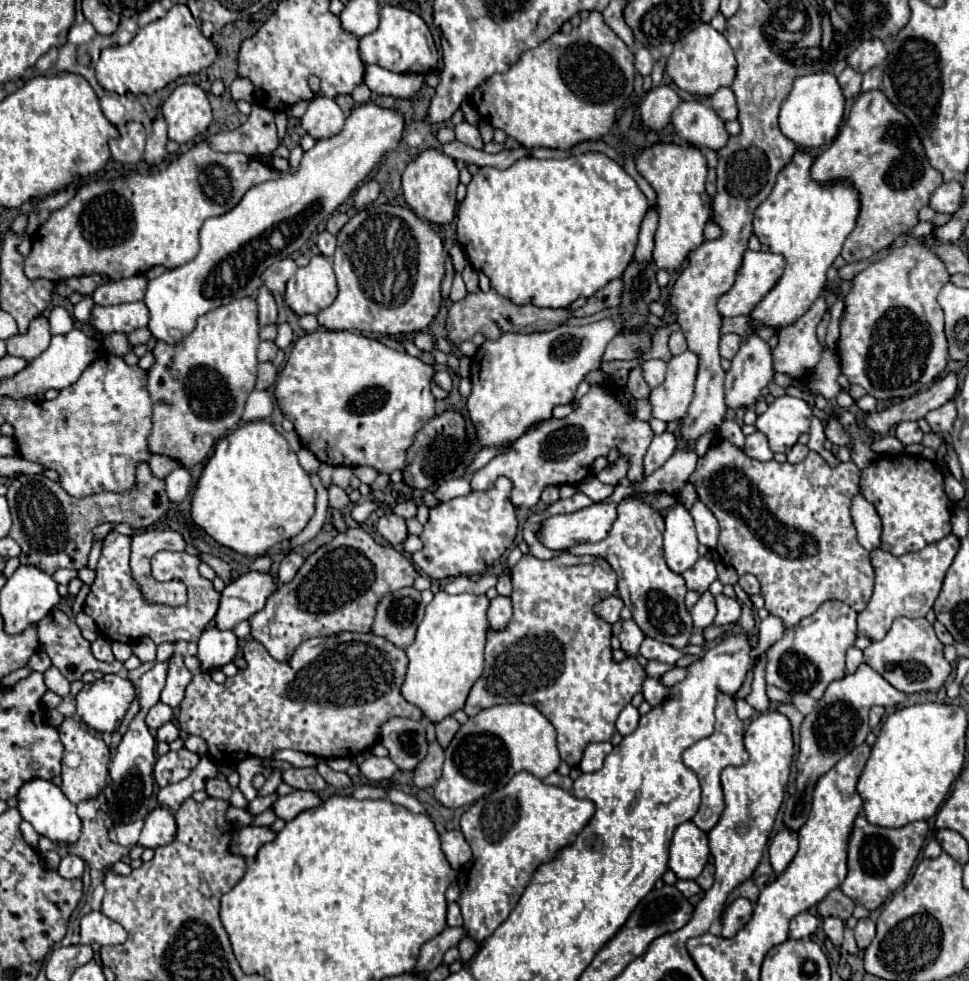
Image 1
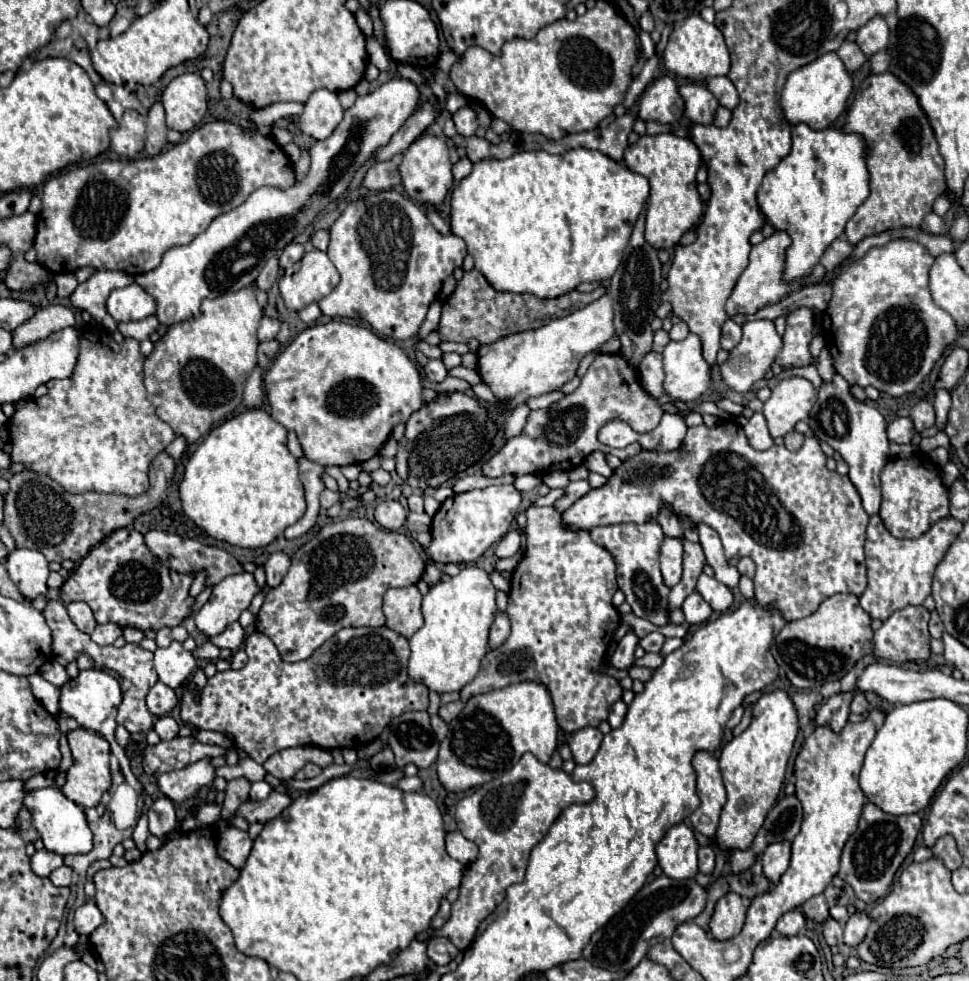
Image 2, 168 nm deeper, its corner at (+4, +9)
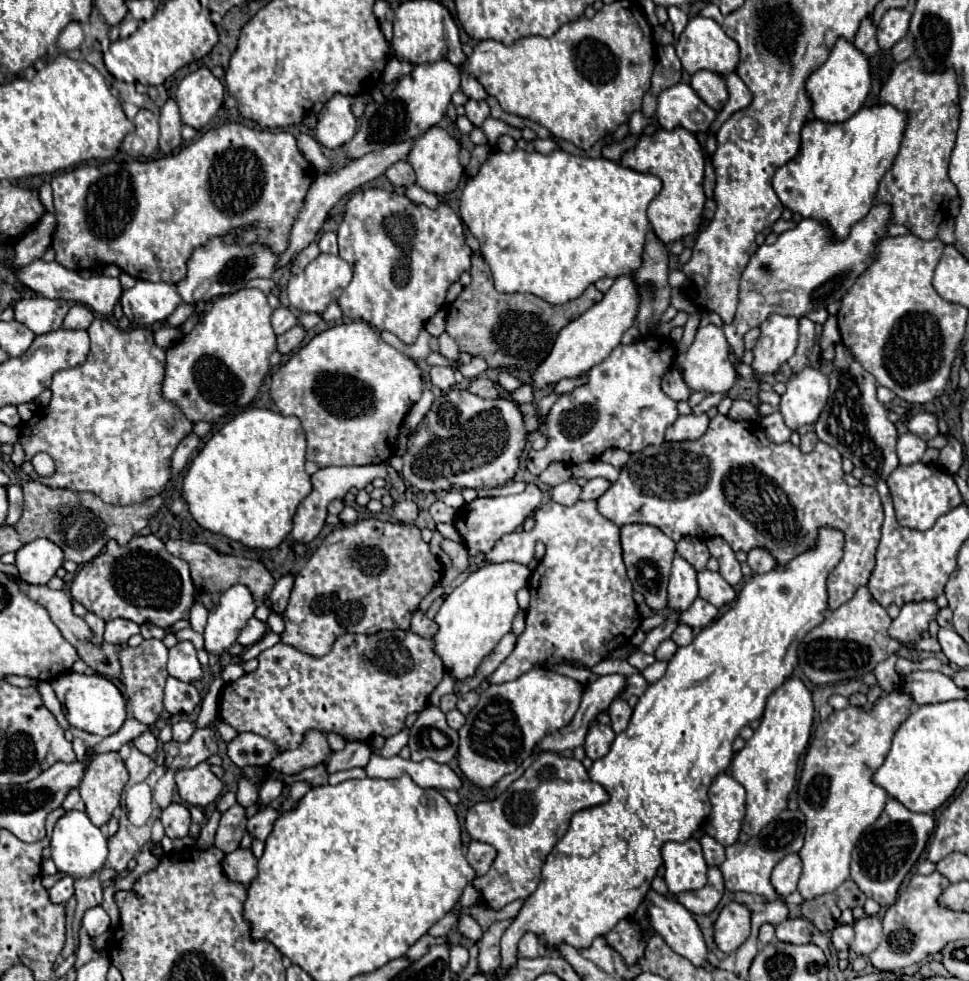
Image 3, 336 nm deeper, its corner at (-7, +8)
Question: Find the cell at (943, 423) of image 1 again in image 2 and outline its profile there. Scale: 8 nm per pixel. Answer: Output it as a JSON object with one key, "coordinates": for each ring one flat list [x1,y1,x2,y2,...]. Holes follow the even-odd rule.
{"coordinates":[[927,401,917,403,917,405,911,409,909,417,911,417,917,433,921,433,923,429,929,429,929,427,935,425,935,411,933,411,933,405,927,403]]}

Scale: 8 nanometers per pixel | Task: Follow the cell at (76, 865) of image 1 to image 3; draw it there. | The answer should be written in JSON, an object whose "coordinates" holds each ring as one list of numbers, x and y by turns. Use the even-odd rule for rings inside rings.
{"coordinates":[[64,876,50,888,50,898,52,902,68,902,68,898,74,896,74,878]]}

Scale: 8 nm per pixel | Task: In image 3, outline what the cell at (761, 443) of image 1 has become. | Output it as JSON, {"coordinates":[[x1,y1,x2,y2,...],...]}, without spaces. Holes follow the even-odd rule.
{"coordinates":[[774,412,774,414,770,414,770,416,764,416,764,418,760,420,760,426,762,426,766,438,768,438,770,442,774,442,774,444,782,444,782,442,788,442,788,440,790,440,792,430,788,430,788,428,784,426,784,420,782,420,782,414,780,414,780,412]]}

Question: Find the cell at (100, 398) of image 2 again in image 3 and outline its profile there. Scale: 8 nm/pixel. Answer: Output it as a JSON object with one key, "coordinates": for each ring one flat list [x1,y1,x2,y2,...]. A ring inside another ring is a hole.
{"coordinates":[[96,318,90,328,90,354,88,360,70,370,57,372,52,379,50,390,54,391,54,410,44,408,34,422,24,426,26,438,20,438,20,444,26,452,26,464,22,470,36,482,42,482,52,488,68,490,86,490,100,496,108,504,136,504,146,498,160,494,170,480,170,456,174,448,192,432,192,422,176,410,170,402,164,402,160,394,160,382,164,380,164,354,166,350,158,348,152,338,152,330,132,328,122,332,106,318],[36,452,46,452,54,464,56,472,48,478,38,476,30,460]]}

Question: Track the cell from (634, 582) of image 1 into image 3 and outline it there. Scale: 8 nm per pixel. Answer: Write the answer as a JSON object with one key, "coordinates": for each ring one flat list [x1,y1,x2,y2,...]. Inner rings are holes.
{"coordinates":[[626,524,620,528,620,544,622,544,622,556,624,556,626,570,628,570,628,578,634,586,634,590,638,590,644,596,650,610,654,610,654,612,664,610,668,606,666,586,668,586,672,558,676,554,676,542,672,538,668,538,656,526]]}

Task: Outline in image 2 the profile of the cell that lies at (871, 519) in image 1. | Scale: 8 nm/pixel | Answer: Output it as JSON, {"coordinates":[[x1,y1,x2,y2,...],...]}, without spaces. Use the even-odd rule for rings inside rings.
{"coordinates":[[835,373,831,383,823,381,823,385,819,387,817,403,813,405,809,415,809,427,817,439,831,445,843,457,843,461,849,467,849,479,857,487,865,511,869,515,879,513,881,505,879,473,889,463,889,441,885,433,883,415,875,407,855,399,851,395,851,385,839,373]]}

